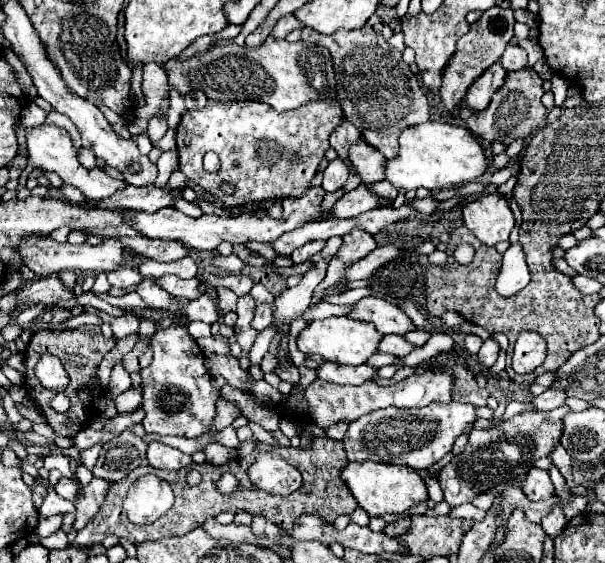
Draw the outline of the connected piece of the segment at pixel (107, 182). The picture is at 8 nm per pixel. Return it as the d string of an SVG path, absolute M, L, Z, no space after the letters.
M43 123L41 127L31 129L27 133L27 151L29 151L29 163L35 169L43 169L43 171L49 171L49 173L57 173L63 183L77 187L87 199L93 199L93 201L105 199L111 193L115 193L117 189L123 189L127 185L125 181L111 179L103 169L85 169L79 163L79 155L77 155L77 149L73 147L71 135L65 129L61 129L61 127Z

